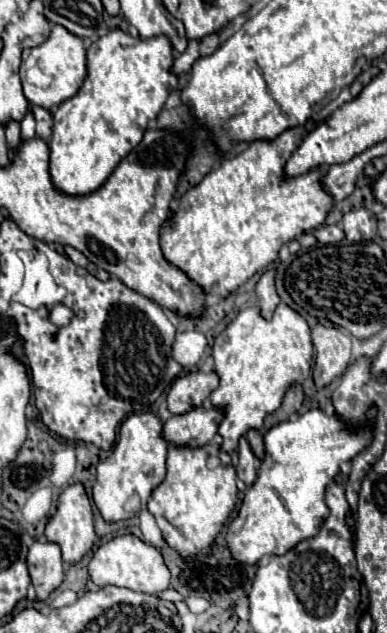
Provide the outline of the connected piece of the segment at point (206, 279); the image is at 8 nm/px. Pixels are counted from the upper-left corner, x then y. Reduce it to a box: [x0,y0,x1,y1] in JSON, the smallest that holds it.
[160,120,334,296]

